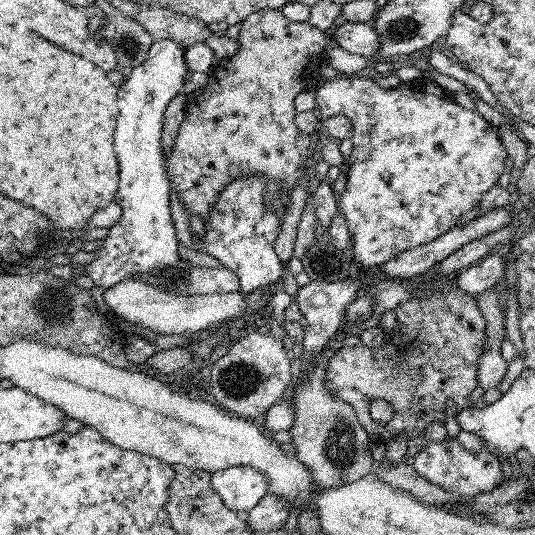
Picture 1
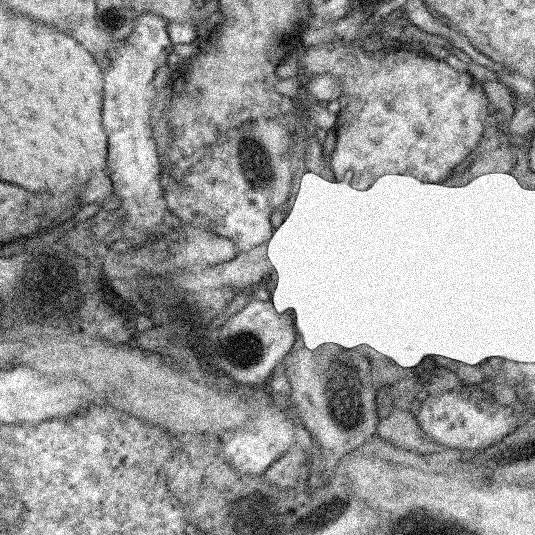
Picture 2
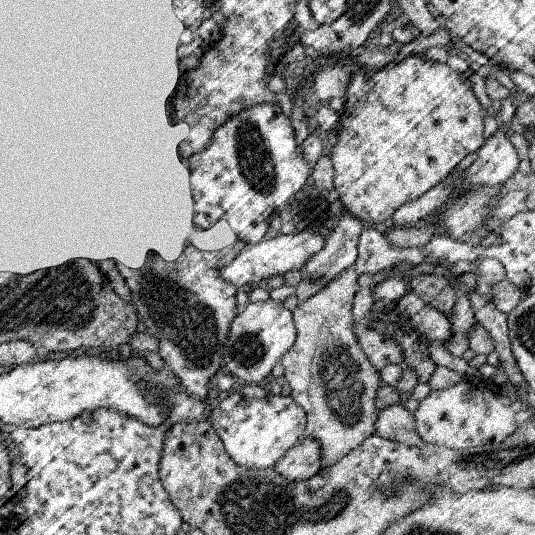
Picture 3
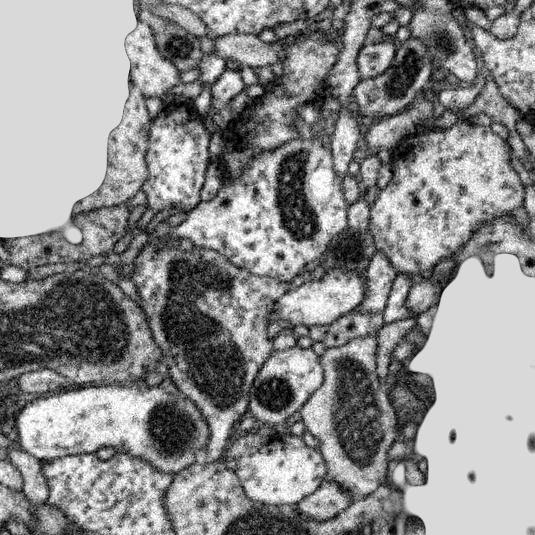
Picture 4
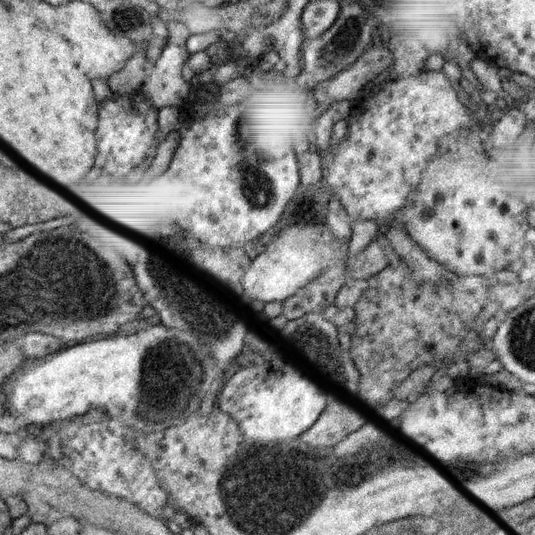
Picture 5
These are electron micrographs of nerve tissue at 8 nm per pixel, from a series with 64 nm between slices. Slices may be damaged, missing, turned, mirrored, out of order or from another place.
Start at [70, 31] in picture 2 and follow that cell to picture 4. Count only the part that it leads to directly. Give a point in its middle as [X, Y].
[154, 76]

